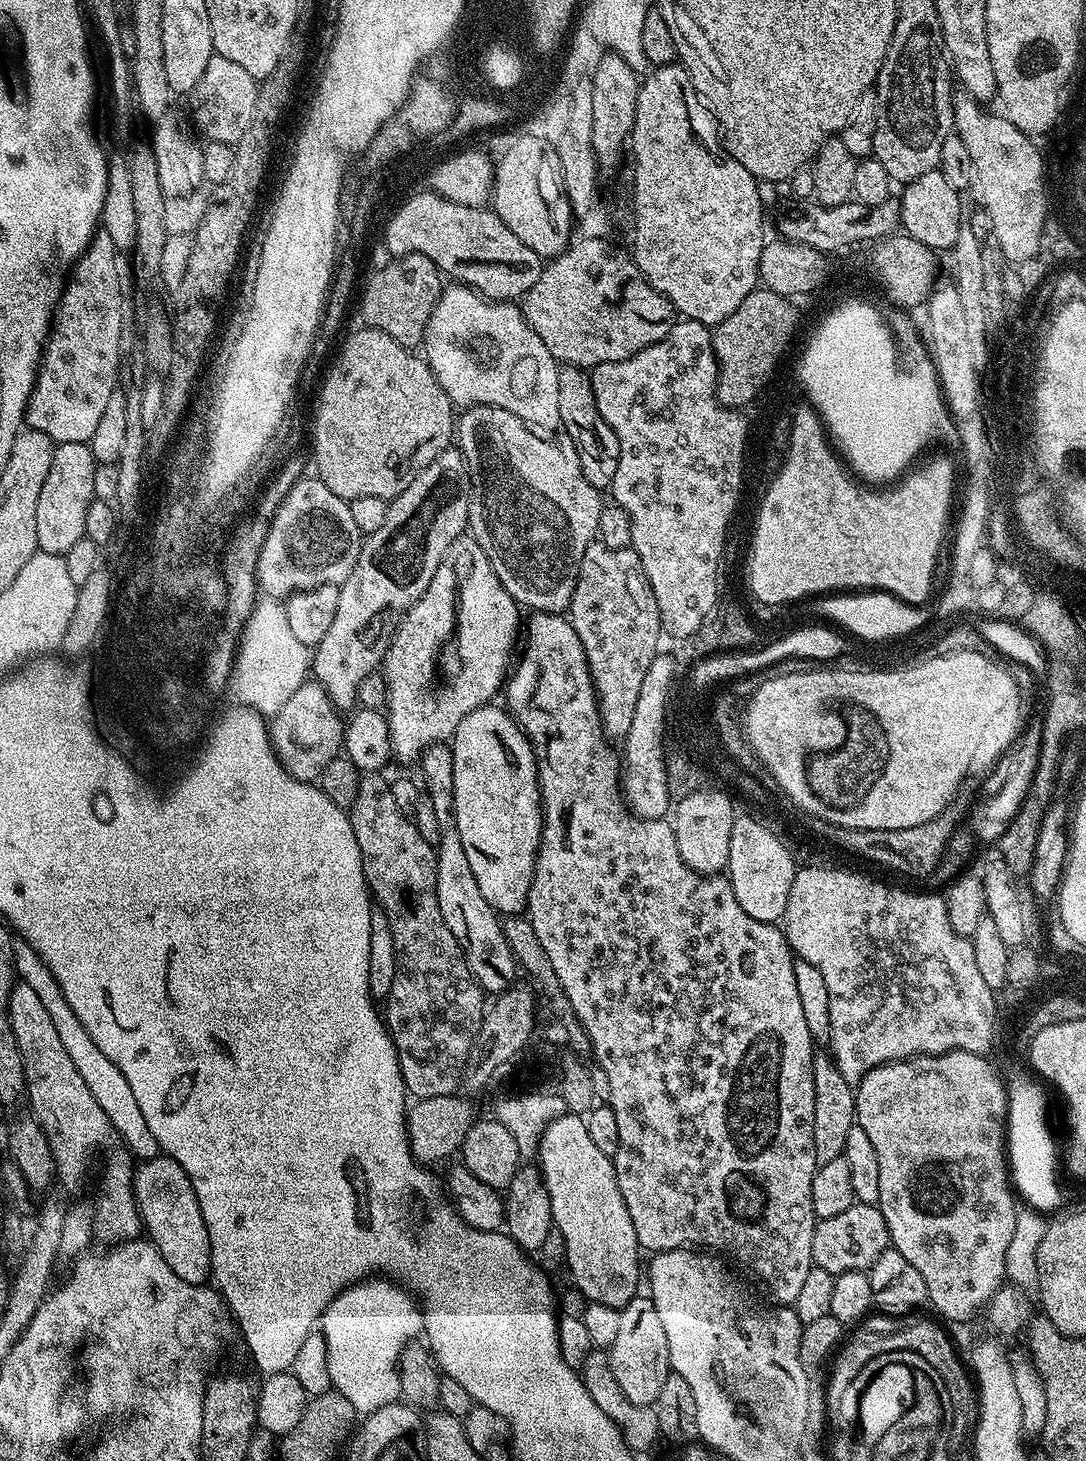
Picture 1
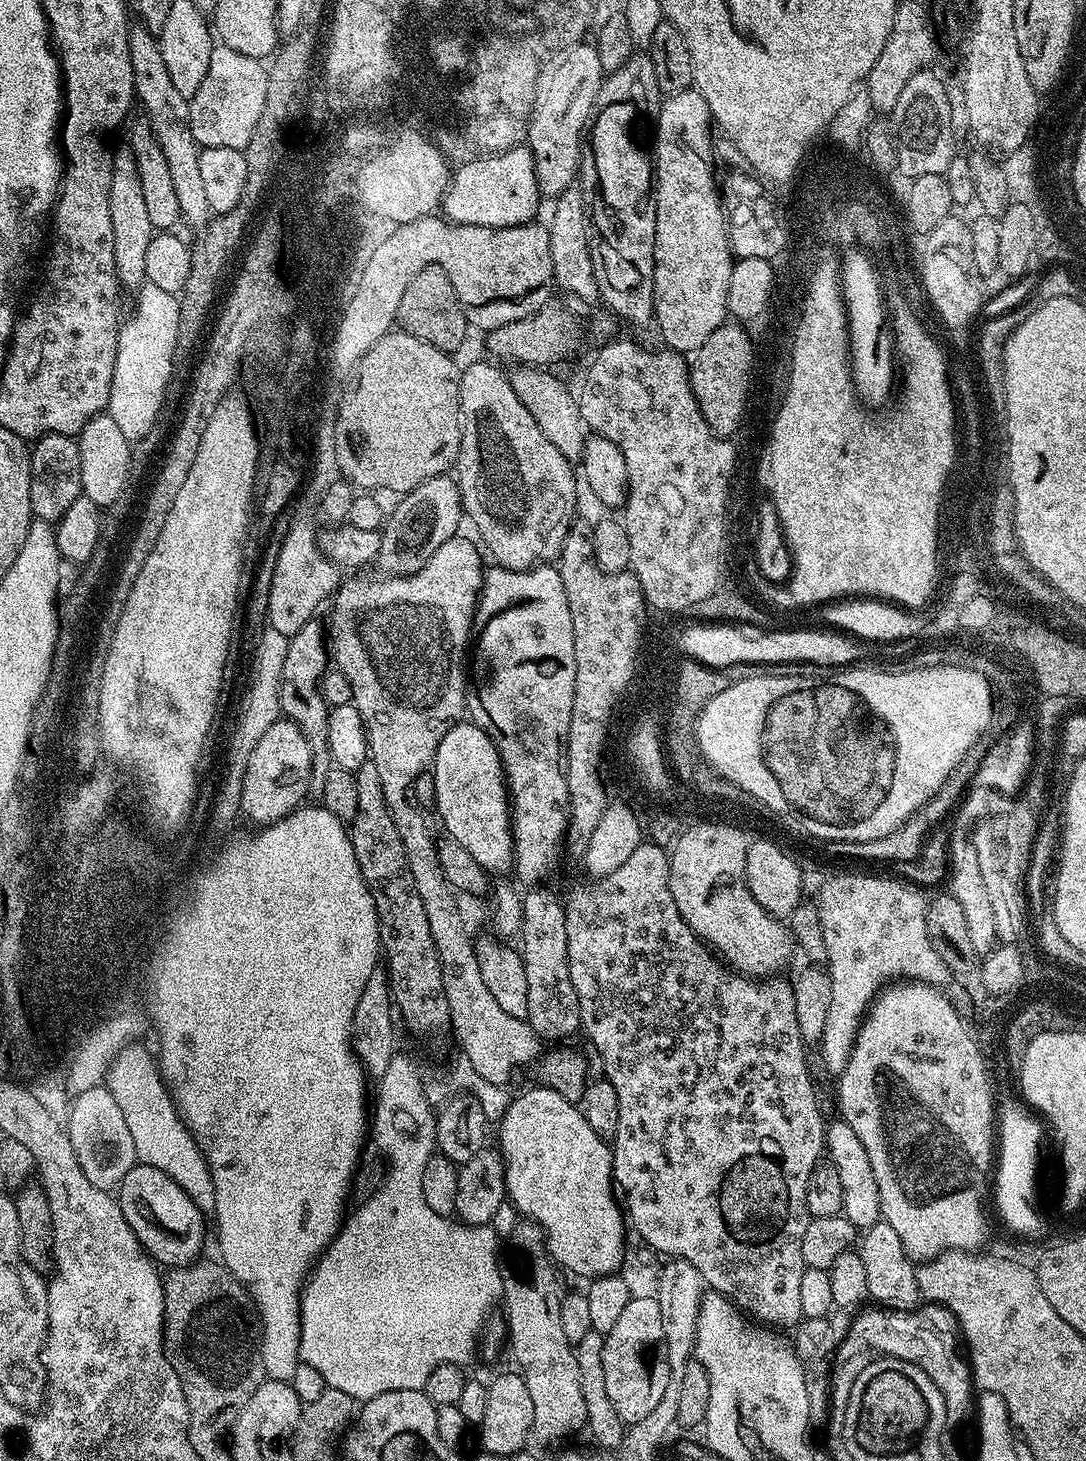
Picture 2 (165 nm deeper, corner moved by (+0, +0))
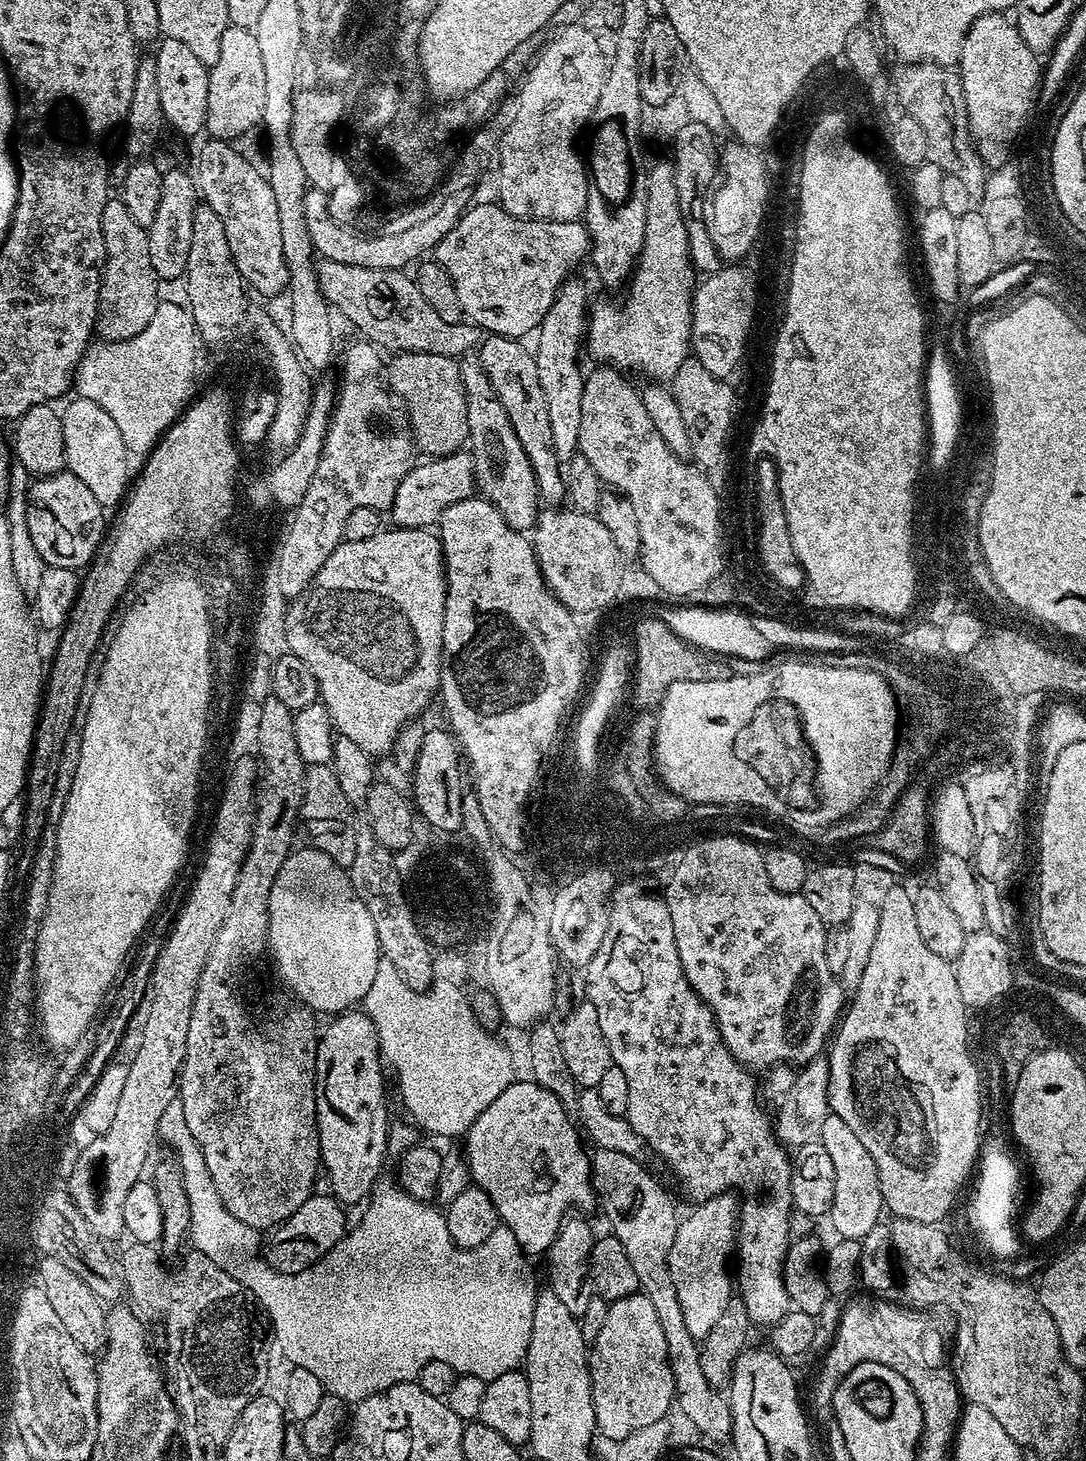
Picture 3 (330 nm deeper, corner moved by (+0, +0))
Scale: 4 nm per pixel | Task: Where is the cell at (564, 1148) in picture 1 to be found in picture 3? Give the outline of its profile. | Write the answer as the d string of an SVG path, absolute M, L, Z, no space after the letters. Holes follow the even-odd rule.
M517 1079L478 1115L466 1133L464 1141L468 1141L462 1147L471 1183L488 1195L499 1223L514 1234L518 1246L529 1258L543 1257L547 1253L571 1208L584 1208L594 1200L590 1152L584 1149L581 1129L574 1123L570 1112L568 1117L568 1112L559 1098L535 1080Z

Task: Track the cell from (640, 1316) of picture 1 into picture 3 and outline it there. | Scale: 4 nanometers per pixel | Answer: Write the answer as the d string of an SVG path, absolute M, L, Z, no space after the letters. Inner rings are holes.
M641 1291L609 1303L606 1310L606 1322L602 1322L602 1330L598 1330L598 1338L590 1344L588 1369L594 1398L596 1431L599 1435L615 1441L624 1439L642 1426L653 1425L654 1422L665 1419L669 1415L667 1412L673 1411L676 1387L674 1374L670 1370L668 1361L666 1334L662 1334L658 1314L654 1311L650 1298L646 1298Z

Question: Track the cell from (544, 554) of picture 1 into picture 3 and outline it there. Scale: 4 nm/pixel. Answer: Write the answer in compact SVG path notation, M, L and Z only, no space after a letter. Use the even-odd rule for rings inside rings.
M464 358L459 361L460 377L464 383L466 394L466 414L468 418L468 438L470 441L470 455L472 469L476 475L476 488L483 499L489 500L492 505L506 518L512 528L527 533L535 529L536 518L542 511L540 491L536 485L534 470L526 450L522 450L522 442L518 442L518 434L514 434L514 426L510 426L510 418L506 418L506 410L502 410L502 402L494 394L494 386L490 386L490 378L484 373L479 359Z

